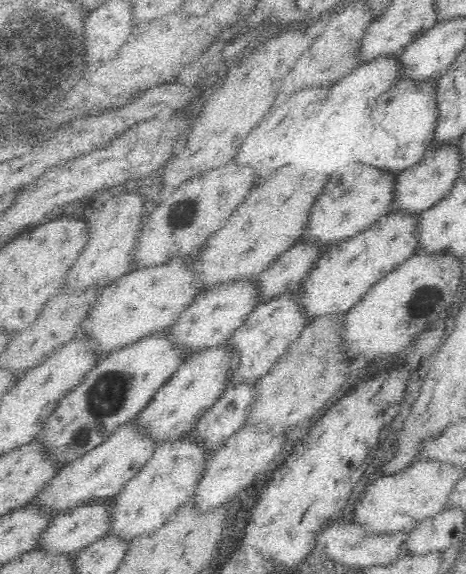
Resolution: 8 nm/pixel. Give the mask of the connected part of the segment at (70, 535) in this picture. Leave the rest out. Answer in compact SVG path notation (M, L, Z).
M106 499L101 504L80 506L55 514L52 520L48 521L44 530L40 531L34 549L73 558L79 551L106 535L109 528L109 513L107 510L110 505L110 499Z

